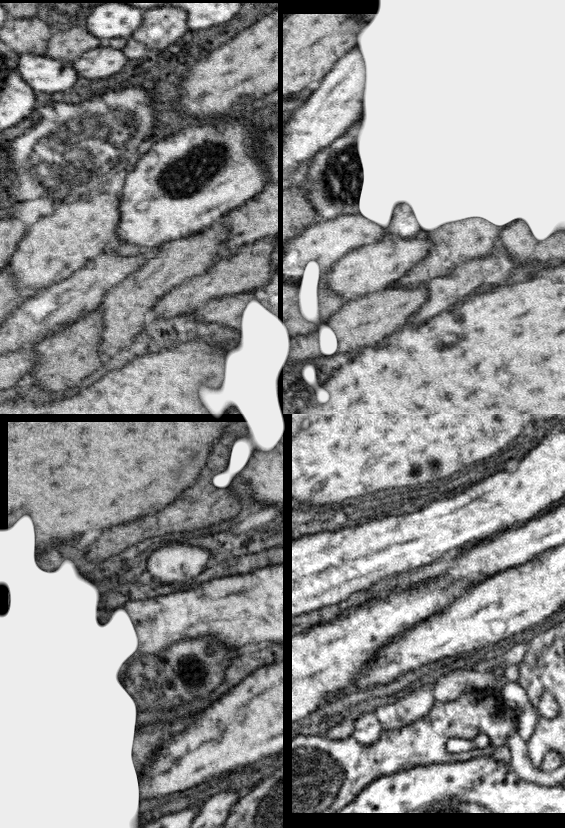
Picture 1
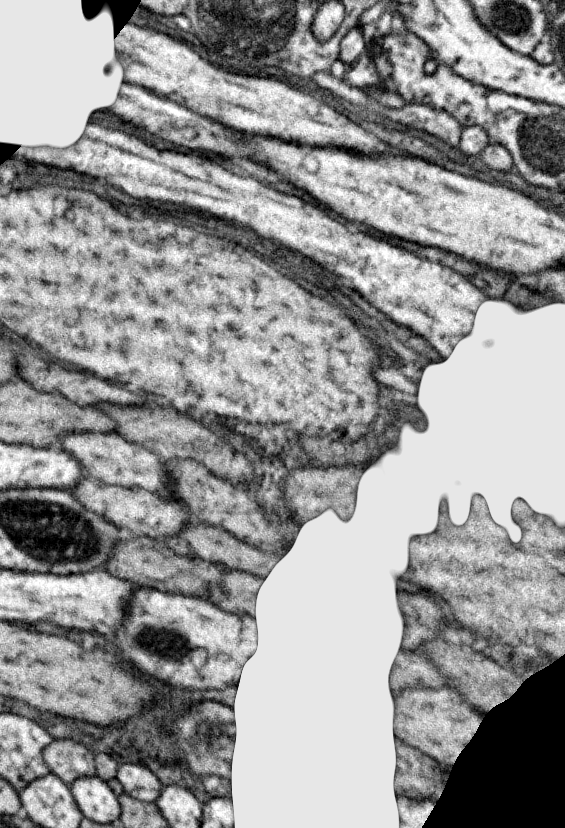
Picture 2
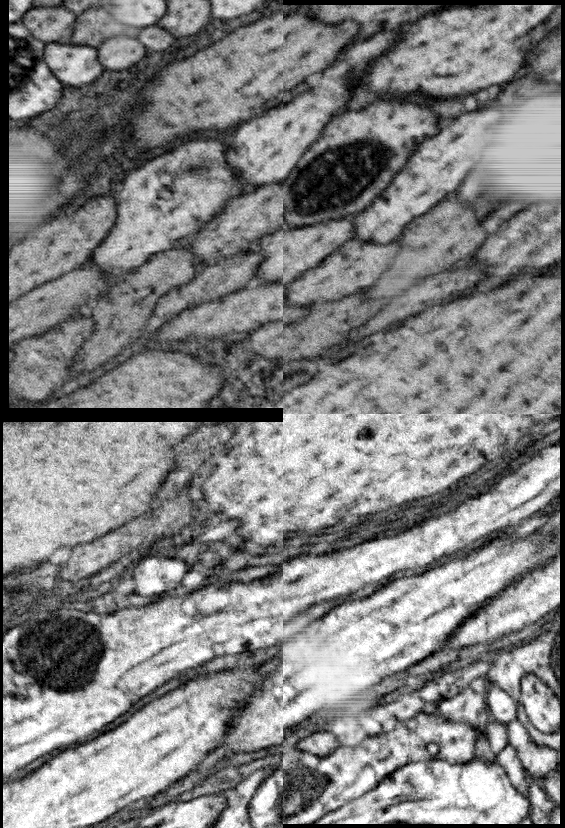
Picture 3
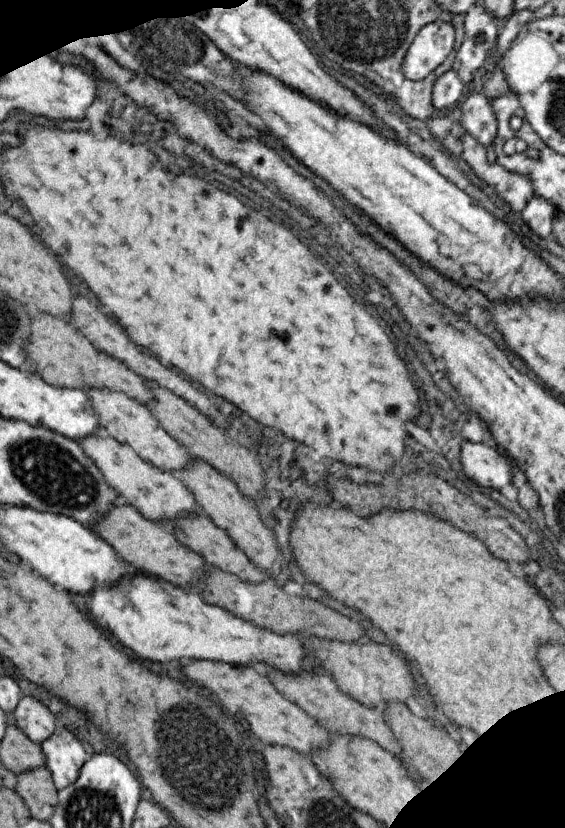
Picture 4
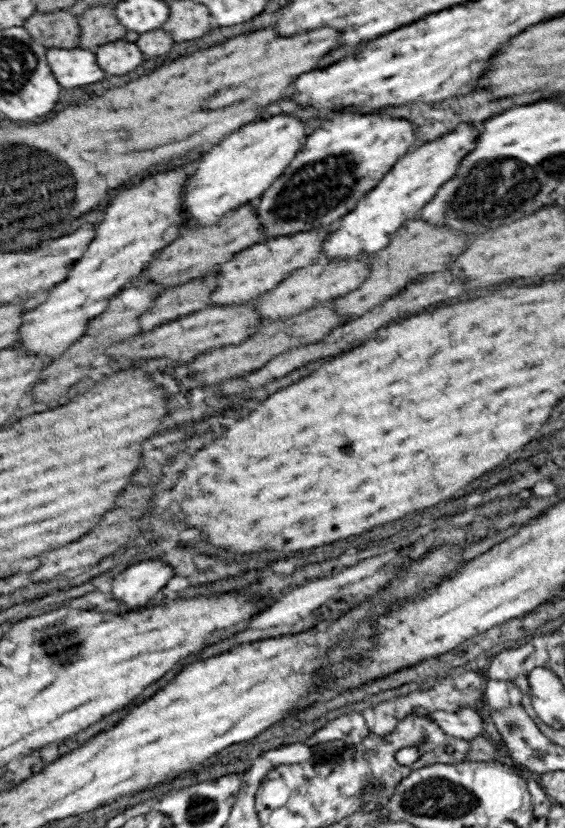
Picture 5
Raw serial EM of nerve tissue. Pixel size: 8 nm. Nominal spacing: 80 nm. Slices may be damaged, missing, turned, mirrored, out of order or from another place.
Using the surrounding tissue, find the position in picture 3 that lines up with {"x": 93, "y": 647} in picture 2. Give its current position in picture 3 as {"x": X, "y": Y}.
{"x": 247, "y": 111}

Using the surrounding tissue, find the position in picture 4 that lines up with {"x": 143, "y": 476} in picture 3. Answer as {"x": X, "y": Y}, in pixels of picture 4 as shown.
{"x": 393, "y": 518}

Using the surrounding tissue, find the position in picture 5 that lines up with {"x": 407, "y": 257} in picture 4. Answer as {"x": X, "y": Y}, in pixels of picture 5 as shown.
{"x": 370, "y": 594}

